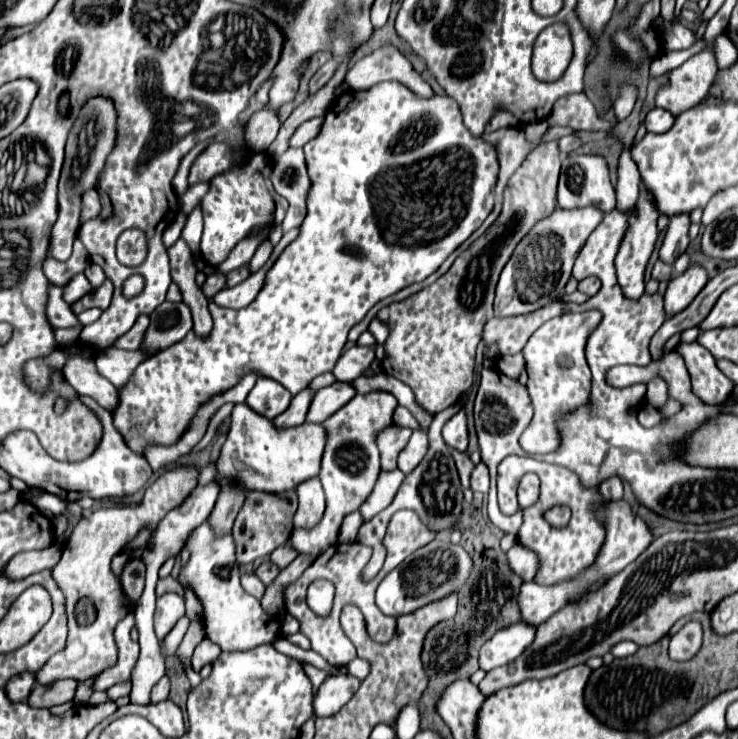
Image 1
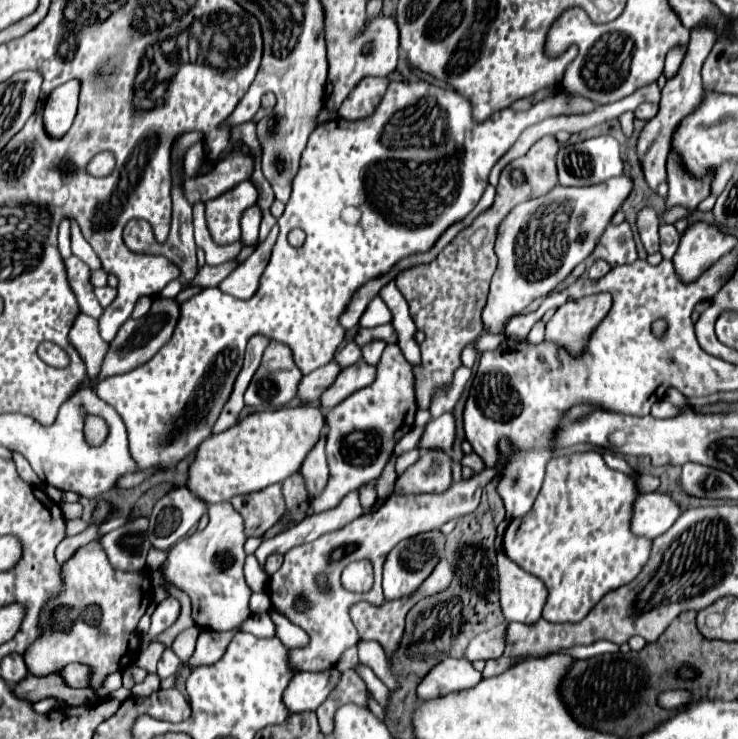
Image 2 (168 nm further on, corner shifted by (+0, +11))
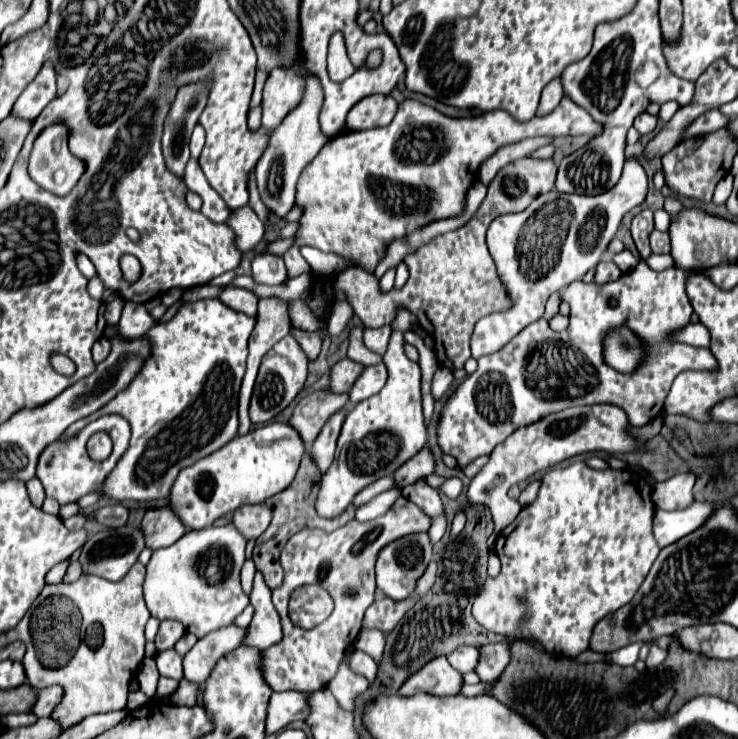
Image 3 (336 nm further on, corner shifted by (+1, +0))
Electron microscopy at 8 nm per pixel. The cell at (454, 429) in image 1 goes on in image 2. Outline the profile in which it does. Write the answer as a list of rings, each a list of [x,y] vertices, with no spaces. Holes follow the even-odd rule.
[[[444,413],[438,419],[432,419],[426,425],[424,437],[420,441],[420,449],[442,449],[442,451],[450,451],[456,439],[456,423],[454,423],[454,415],[452,413]]]

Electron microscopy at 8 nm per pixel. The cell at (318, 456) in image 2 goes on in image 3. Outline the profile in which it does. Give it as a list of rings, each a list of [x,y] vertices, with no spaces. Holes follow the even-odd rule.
[[[345,406],[341,412],[333,414],[333,416],[325,422],[325,428],[321,428],[317,440],[315,440],[313,446],[311,446],[313,460],[315,460],[315,464],[319,466],[321,472],[327,472],[327,468],[329,468],[331,462],[333,462],[335,442],[337,442],[337,438],[339,438],[339,432],[341,432],[341,426],[343,426],[343,422],[345,422],[347,412],[349,412],[349,408]]]

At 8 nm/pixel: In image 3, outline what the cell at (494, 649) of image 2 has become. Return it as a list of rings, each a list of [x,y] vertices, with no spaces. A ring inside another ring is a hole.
[[[461,646],[461,648],[453,650],[453,652],[447,656],[447,660],[449,660],[449,664],[451,664],[455,670],[459,670],[461,674],[465,674],[465,672],[469,672],[469,670],[475,668],[475,664],[477,664],[477,660],[479,660],[479,650],[473,648],[473,646]]]

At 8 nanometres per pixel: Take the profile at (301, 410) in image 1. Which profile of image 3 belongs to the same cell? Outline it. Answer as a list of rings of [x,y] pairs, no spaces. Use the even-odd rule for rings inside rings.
[[[349,358],[339,360],[331,370],[331,382],[329,382],[331,390],[333,392],[347,392],[355,384],[357,376],[361,376],[361,368],[365,368],[365,366],[359,362],[353,362]]]

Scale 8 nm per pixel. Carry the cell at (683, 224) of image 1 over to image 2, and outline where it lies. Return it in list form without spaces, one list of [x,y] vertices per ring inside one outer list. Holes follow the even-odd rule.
[[[674,153],[668,157],[668,199],[666,209],[672,209],[674,205],[696,209],[702,199],[710,195],[710,177],[706,179],[692,179],[684,173]]]

